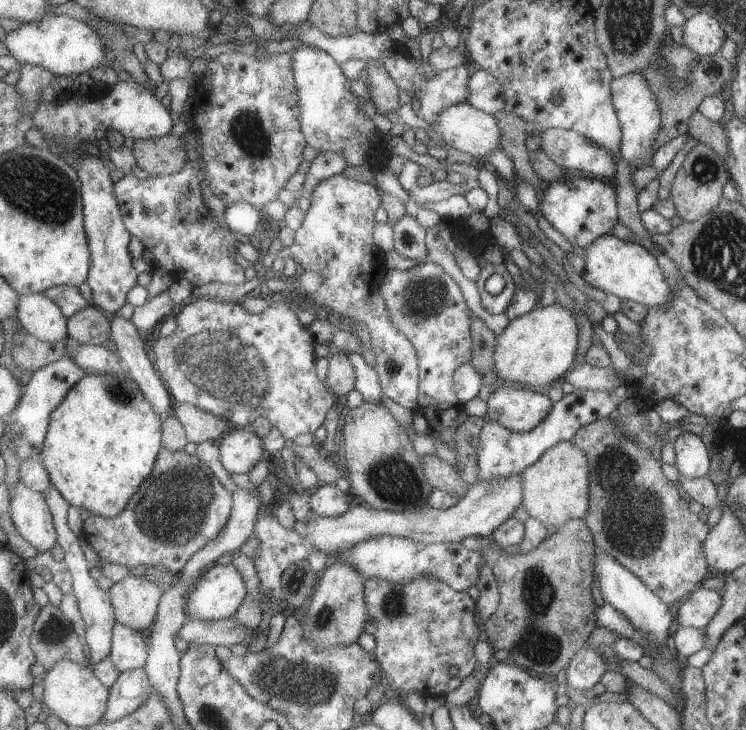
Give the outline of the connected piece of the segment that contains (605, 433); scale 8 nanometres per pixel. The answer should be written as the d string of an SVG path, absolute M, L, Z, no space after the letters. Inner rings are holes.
M607 417L582 426L570 438L587 457L588 512L584 521L591 531L595 550L604 551L623 568L641 579L675 614L677 606L696 591L708 574L702 542L708 527L699 521L686 502L659 468L651 453L641 450L638 443L626 438Z

